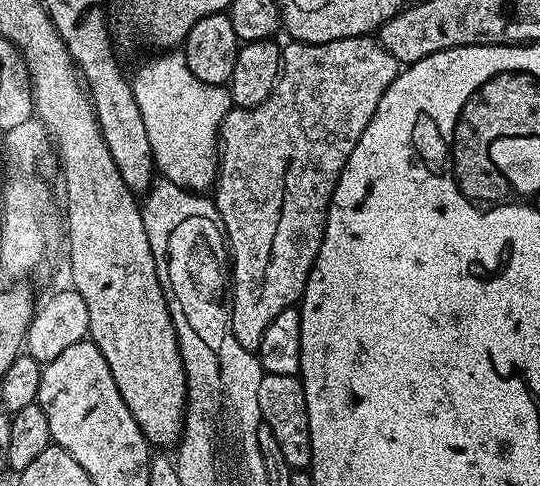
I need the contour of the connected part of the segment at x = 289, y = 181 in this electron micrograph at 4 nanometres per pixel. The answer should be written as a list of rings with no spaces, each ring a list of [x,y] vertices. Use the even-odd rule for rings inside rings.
[[[290,41],[282,47],[282,69],[278,80],[274,83],[272,93],[260,105],[255,107],[234,107],[224,117],[220,132],[220,158],[218,160],[218,178],[212,188],[212,198],[214,207],[222,218],[222,229],[226,232],[226,242],[228,244],[228,263],[232,268],[232,306],[230,307],[230,328],[244,345],[244,349],[257,352],[260,345],[260,337],[264,329],[268,329],[268,324],[272,322],[272,317],[284,309],[295,306],[301,300],[306,282],[310,276],[310,268],[313,267],[318,250],[324,237],[326,228],[326,210],[330,207],[330,198],[340,181],[340,173],[352,157],[352,149],[356,149],[356,141],[364,133],[368,121],[376,113],[388,85],[398,76],[400,64],[392,53],[388,53],[382,48],[382,44],[377,41],[343,41],[341,43],[300,43]]]

